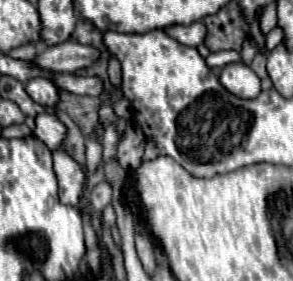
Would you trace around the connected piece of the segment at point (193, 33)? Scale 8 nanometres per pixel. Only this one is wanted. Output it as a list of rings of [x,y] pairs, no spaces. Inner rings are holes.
[[[191,23],[189,27],[187,25],[171,25],[171,27],[165,27],[165,33],[173,39],[177,39],[179,43],[187,45],[187,47],[197,47],[203,43],[203,33],[207,29],[203,29],[203,23]]]

